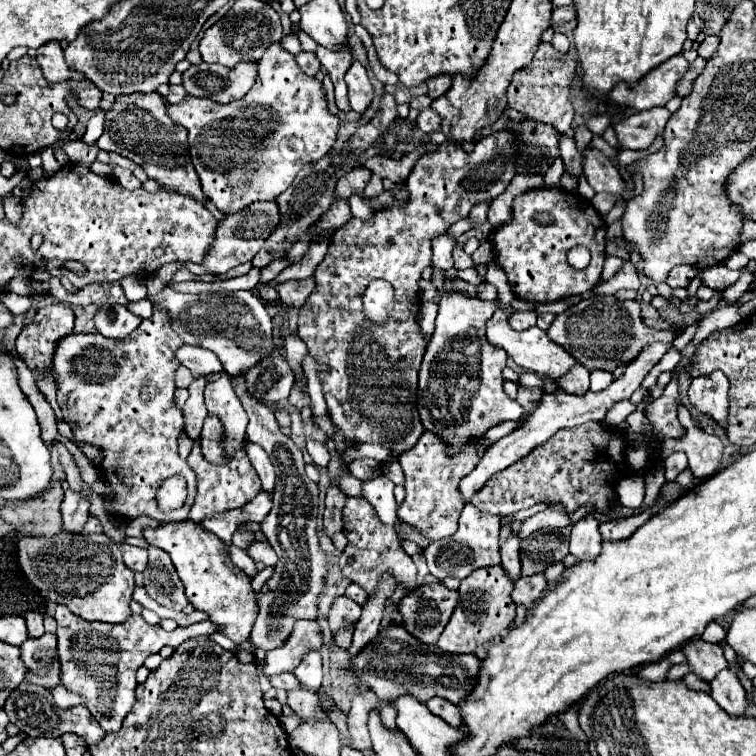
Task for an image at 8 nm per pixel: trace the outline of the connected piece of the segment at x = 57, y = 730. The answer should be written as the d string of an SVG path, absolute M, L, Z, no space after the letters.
M21 682L17 686L15 692L9 694L7 702L5 702L5 710L9 714L11 724L15 724L23 734L27 736L61 736L65 732L75 732L77 736L81 736L87 744L95 744L99 742L105 732L99 726L99 722L95 722L95 718L91 716L91 712L85 706L73 706L73 708L59 708L53 702L53 696L47 688L31 684L31 682Z

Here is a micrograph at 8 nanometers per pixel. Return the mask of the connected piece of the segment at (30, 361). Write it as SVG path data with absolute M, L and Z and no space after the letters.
M49 304L37 310L31 324L17 336L17 352L29 368L51 372L55 342L73 332L73 310L67 304Z

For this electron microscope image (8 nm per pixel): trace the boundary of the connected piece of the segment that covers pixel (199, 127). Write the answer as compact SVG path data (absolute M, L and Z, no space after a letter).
M281 40L271 44L257 62L257 80L253 88L231 104L217 104L209 98L185 96L181 104L169 104L169 114L189 132L189 154L199 174L203 192L223 214L235 214L257 200L275 200L291 186L295 174L311 162L321 160L333 146L339 130L339 116L327 108L327 94L321 82L303 74L295 56L281 46Z

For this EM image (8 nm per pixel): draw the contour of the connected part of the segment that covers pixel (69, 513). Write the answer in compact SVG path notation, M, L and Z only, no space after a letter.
M67 490L65 500L61 506L61 516L63 516L63 530L71 534L81 534L83 526L89 518L89 502L83 494Z

